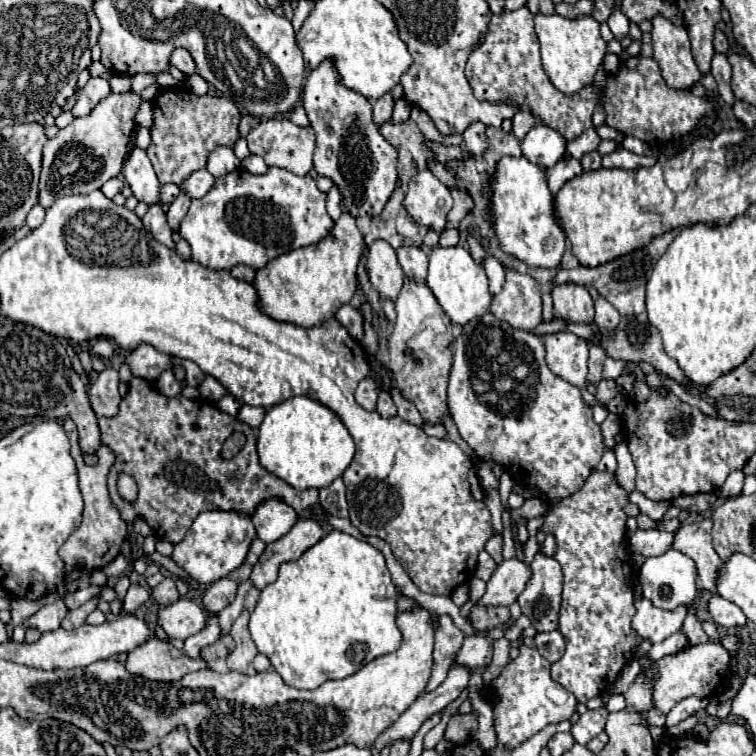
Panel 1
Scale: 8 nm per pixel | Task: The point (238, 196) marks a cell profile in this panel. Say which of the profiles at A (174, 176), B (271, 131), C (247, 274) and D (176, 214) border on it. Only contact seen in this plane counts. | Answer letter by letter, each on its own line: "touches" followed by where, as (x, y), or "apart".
A: apart
B: touches (289, 170)
C: touches (244, 264)
D: touches (184, 216)

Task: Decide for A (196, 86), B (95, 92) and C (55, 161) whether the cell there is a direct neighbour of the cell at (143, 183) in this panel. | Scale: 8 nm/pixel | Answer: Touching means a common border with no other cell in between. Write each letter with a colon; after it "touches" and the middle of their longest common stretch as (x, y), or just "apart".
A: apart
B: apart
C: touches (126, 159)

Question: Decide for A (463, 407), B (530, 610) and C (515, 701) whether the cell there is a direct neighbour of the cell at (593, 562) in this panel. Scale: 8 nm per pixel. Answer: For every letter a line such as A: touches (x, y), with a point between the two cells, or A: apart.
A: touches (581, 485)
B: touches (561, 589)
C: touches (561, 685)

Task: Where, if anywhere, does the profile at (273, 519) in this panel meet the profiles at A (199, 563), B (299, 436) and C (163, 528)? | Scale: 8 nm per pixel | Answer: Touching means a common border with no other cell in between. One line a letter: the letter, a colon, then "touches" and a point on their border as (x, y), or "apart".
A: touches (253, 526)
B: apart
C: touches (281, 500)

